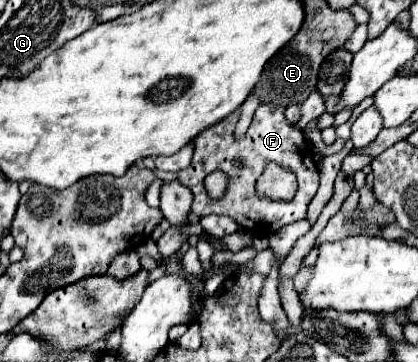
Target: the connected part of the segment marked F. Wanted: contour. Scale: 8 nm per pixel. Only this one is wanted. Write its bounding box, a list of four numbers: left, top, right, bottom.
[177,102,319,236]

